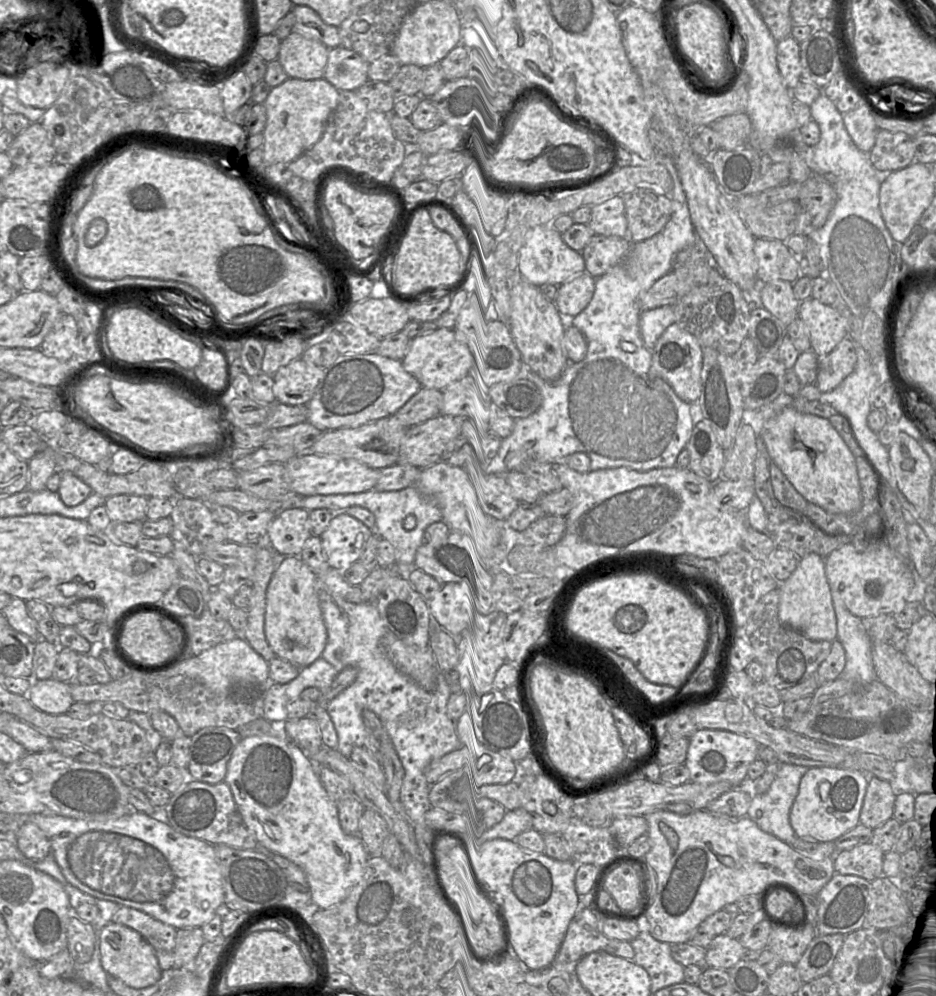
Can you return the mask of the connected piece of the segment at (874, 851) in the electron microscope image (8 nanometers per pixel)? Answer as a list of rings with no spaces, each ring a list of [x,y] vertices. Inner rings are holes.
[[[872,843],[861,844],[844,850],[834,857],[836,873],[852,875],[872,881],[884,877],[884,852]]]

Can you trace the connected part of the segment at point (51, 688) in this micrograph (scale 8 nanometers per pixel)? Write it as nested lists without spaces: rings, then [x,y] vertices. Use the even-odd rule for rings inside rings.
[[[54,678],[34,680],[25,696],[36,708],[48,714],[66,714],[74,703],[70,685]]]

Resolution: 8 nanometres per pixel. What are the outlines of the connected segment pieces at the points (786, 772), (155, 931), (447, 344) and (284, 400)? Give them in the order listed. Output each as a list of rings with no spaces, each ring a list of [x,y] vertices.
[[[779,762],[776,776],[773,782],[771,783],[769,789],[763,794],[757,794],[754,797],[752,797],[751,805],[747,812],[747,817],[752,819],[752,821],[755,822],[762,831],[775,836],[776,838],[782,840],[783,842],[787,843],[790,846],[797,846],[796,844],[802,844],[803,842],[818,842],[818,841],[805,841],[801,837],[799,837],[793,830],[789,820],[791,807],[799,791],[800,781],[803,775],[808,771],[808,769],[809,768],[805,766],[793,764],[781,764]]]
[[[120,907],[112,923],[125,925],[138,932],[154,949],[163,975],[172,973],[177,929],[134,908]]]
[[[437,328],[411,340],[409,349],[401,360],[403,368],[425,388],[443,390],[448,384],[469,374],[474,364],[468,346],[454,329]]]
[[[301,358],[281,367],[273,374],[276,402],[286,405],[307,405],[318,386],[324,369]]]

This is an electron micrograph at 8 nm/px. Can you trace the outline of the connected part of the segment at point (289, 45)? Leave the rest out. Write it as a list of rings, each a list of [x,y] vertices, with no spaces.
[[[292,32],[281,40],[278,61],[289,78],[316,80],[324,78],[330,49],[320,41]]]

